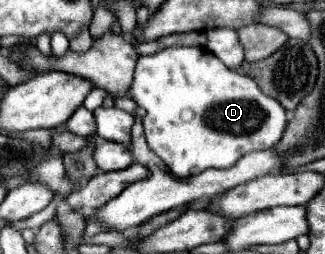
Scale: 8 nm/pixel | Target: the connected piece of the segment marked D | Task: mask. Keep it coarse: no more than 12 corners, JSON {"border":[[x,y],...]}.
{"border":[[212,52],[138,58],[128,98],[178,178],[276,146],[286,110]]}

